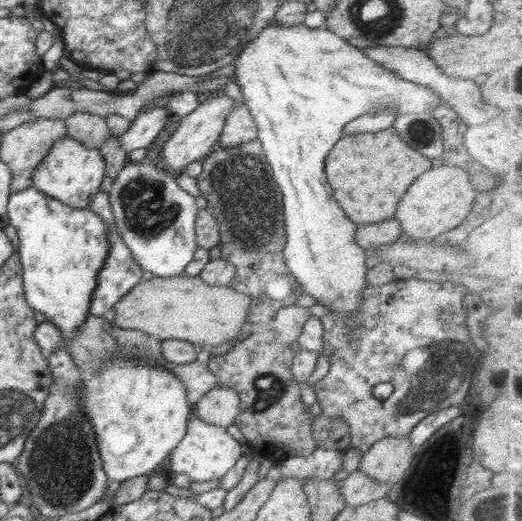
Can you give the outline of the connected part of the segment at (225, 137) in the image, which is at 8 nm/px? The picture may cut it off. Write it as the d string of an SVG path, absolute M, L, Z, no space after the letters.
M242 103L234 106L228 114L217 147L230 148L257 138L257 127L250 110Z

